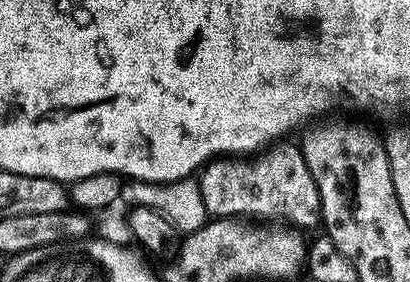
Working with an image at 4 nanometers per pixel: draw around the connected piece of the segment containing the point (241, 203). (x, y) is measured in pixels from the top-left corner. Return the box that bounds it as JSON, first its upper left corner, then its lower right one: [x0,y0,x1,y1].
[197,142,320,230]

